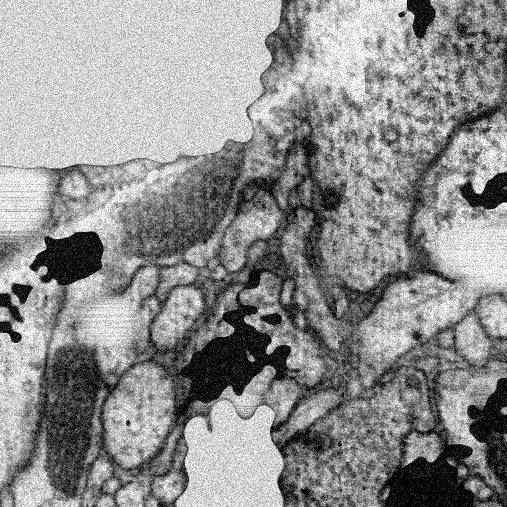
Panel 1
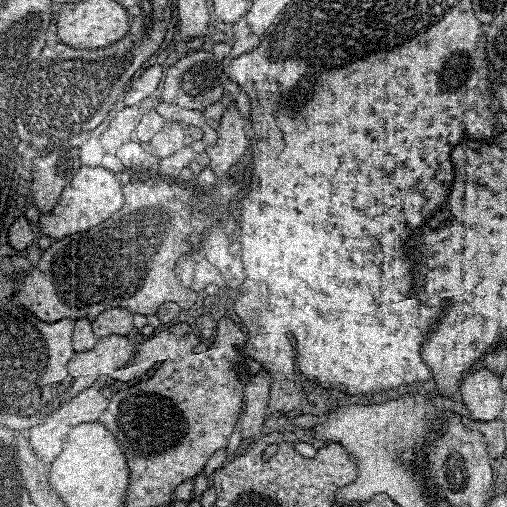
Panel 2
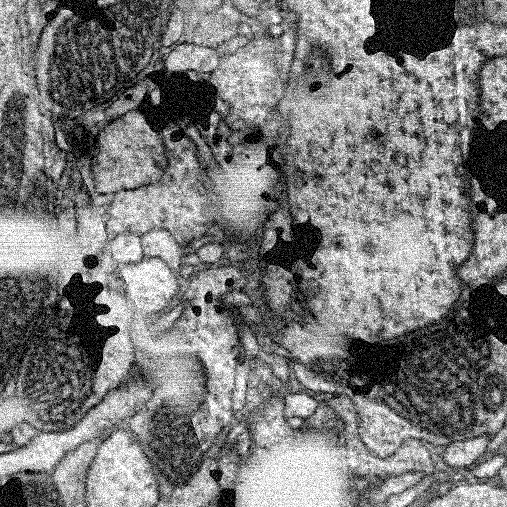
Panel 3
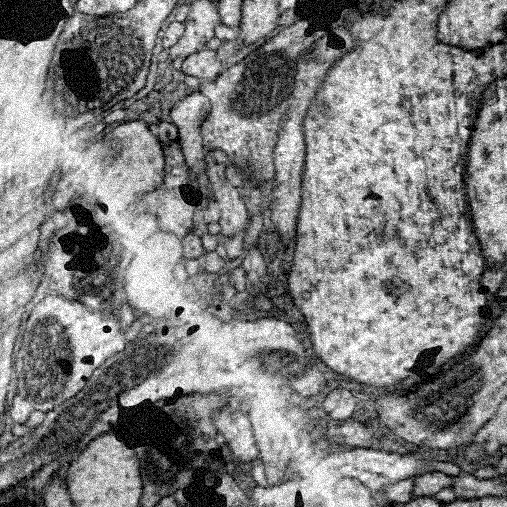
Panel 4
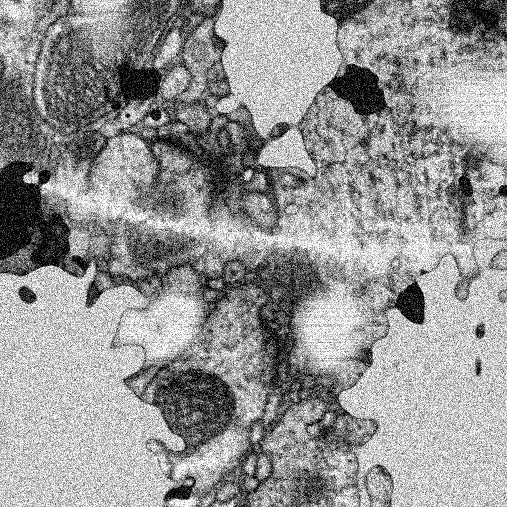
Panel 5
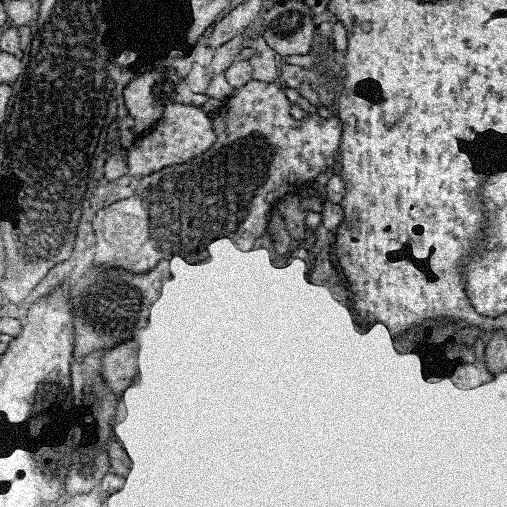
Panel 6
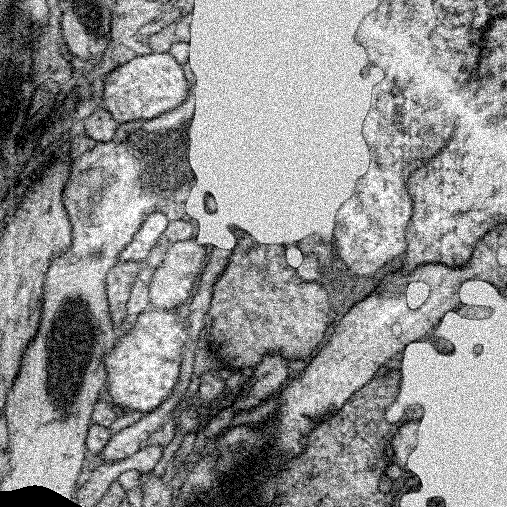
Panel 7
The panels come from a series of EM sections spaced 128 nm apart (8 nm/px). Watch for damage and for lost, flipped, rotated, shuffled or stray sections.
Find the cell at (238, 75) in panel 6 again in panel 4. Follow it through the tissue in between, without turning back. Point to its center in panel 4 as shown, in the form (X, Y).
(206, 65)

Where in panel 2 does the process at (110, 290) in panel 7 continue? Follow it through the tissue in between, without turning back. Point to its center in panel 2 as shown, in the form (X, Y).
(47, 439)

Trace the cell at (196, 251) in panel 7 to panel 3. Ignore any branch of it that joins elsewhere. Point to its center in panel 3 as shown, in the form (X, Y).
(142, 289)

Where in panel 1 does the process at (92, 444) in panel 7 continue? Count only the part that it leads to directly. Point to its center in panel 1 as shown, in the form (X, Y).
(106, 505)

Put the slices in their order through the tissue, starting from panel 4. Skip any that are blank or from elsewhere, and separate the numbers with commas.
4, 3, 5, 2, 6, 1, 7

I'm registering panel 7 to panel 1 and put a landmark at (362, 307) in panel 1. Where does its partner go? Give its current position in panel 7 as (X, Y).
(364, 294)

